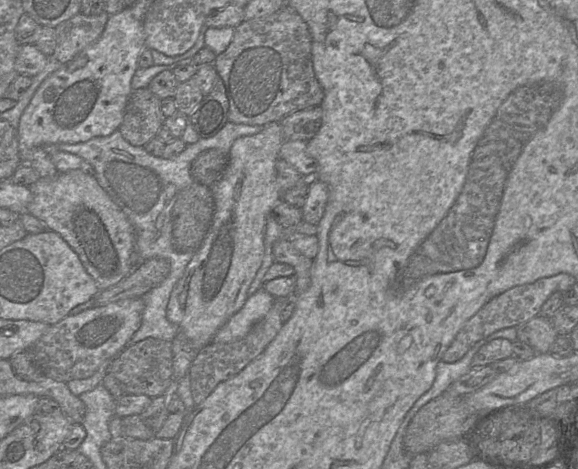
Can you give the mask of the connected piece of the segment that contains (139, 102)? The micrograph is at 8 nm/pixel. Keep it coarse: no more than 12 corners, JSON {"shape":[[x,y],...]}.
{"shape":[[148,88],[133,90],[118,128],[133,146],[157,136],[165,116]]}

